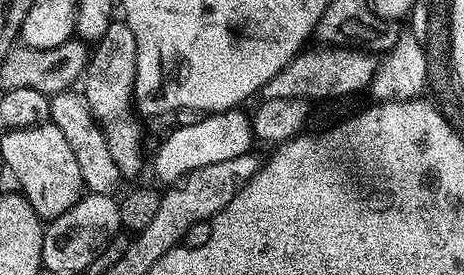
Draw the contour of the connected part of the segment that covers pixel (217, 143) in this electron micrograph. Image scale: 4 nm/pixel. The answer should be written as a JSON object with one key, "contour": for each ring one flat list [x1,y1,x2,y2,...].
{"contour":[[241,108,225,109,223,113,199,116,196,123,178,125,162,141,154,157,154,173,165,183,173,183,196,167,208,167,208,163,224,163,224,159,236,159,251,152,250,141,255,140,251,118,242,114]]}

